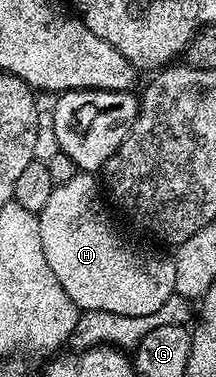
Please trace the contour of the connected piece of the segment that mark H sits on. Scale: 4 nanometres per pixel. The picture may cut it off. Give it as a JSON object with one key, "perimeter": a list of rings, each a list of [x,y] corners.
{"perimeter":[[[79,171],[68,182],[54,186],[49,201],[37,216],[41,227],[41,247],[57,283],[80,310],[112,312],[113,315],[150,315],[176,294],[175,263],[170,256],[158,257],[138,249],[123,238],[111,213],[99,202],[101,185],[96,174]]]}

